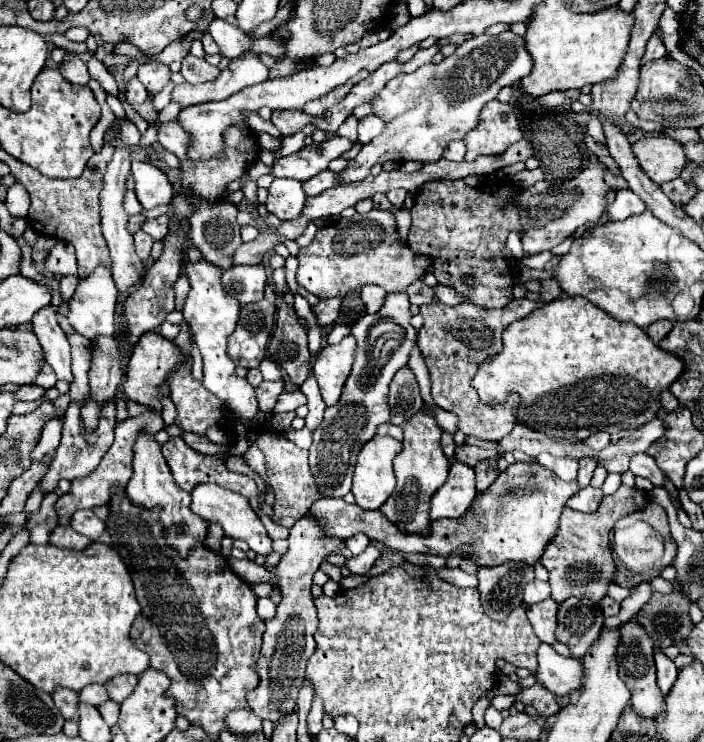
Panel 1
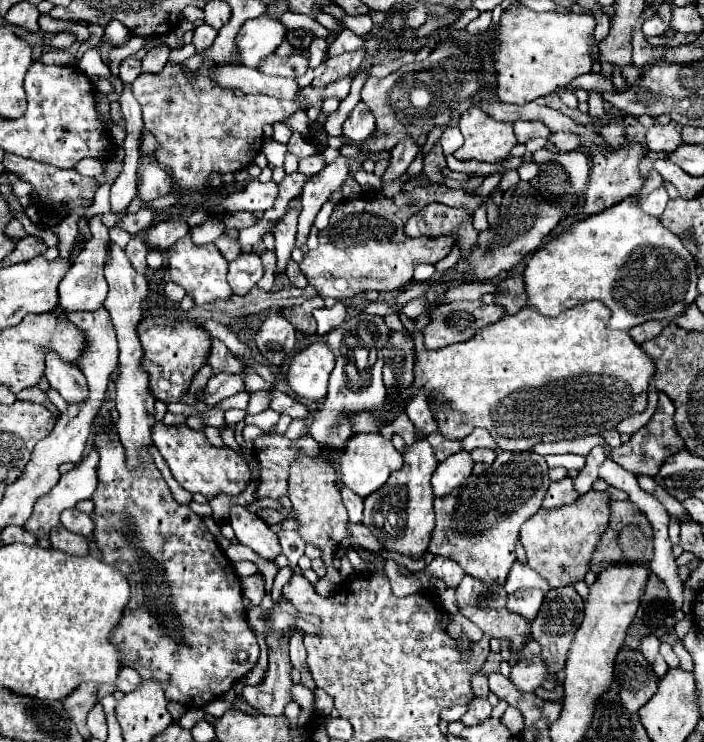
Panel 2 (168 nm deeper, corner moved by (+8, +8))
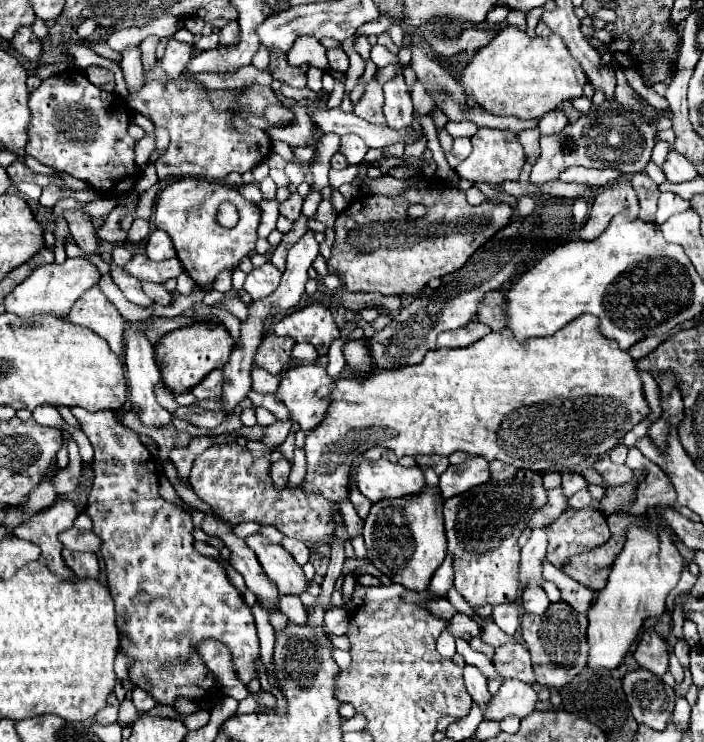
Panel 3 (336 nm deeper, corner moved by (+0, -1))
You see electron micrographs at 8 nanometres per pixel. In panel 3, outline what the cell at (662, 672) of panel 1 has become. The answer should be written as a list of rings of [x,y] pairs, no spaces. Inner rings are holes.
[[[647,629],[643,633],[643,639],[639,641],[637,653],[633,653],[633,657],[641,669],[647,669],[655,675],[663,675],[669,667],[667,645],[653,629]]]

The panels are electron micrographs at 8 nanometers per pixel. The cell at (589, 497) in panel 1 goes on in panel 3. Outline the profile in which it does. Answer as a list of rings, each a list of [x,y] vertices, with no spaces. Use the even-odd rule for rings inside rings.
[[[561,489],[549,491],[547,493],[547,503],[533,513],[533,517],[529,519],[529,527],[531,529],[537,529],[537,527],[543,527],[543,525],[553,523],[563,513],[565,501],[567,501],[567,497],[561,493]]]

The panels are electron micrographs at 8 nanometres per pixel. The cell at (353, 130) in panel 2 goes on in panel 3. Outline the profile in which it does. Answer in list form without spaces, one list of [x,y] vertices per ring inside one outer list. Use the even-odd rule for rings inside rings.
[[[345,135],[345,137],[341,137],[339,153],[345,155],[349,165],[359,165],[367,153],[367,147],[365,147],[365,141],[359,139],[357,135]]]

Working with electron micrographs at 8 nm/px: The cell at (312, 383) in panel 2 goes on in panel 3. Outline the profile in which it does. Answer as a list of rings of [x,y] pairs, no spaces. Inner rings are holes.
[[[301,363],[281,373],[281,383],[275,395],[285,403],[291,421],[295,421],[301,431],[307,433],[315,429],[325,417],[327,401],[317,399],[315,391],[329,383],[333,383],[333,379],[315,363]]]

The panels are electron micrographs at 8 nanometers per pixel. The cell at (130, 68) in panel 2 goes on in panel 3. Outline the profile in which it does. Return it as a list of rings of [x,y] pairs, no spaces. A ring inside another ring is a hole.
[[[147,37],[139,45],[139,49],[143,53],[143,69],[155,67],[155,47],[157,47],[157,43],[159,43],[159,37]]]

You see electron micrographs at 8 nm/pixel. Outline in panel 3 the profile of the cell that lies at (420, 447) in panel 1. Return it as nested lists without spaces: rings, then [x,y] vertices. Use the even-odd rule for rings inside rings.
[[[425,489],[413,499],[383,499],[373,505],[365,519],[363,539],[369,549],[371,563],[379,563],[377,569],[393,583],[411,591],[425,591],[435,569],[443,563],[447,553],[447,537],[443,529],[443,517],[439,513],[439,495],[433,489]]]

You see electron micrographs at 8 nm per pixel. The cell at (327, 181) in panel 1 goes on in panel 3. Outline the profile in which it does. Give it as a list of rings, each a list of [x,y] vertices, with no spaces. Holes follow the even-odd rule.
[[[291,193],[291,197],[279,205],[279,213],[289,221],[297,221],[297,217],[301,215],[301,205],[303,205],[303,197],[299,193]]]

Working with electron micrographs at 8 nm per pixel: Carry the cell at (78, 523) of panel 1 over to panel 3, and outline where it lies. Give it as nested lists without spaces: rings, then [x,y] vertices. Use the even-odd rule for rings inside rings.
[[[75,527],[63,531],[59,541],[63,543],[63,547],[69,547],[71,551],[97,553],[101,549],[101,539],[97,539],[97,535],[93,535],[93,531],[79,531]]]

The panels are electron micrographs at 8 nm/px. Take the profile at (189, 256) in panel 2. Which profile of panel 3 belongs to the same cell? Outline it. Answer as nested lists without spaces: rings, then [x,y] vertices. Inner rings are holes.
[[[175,179],[155,199],[155,227],[163,229],[173,239],[185,273],[199,287],[211,287],[221,271],[239,265],[239,261],[255,249],[259,219],[261,211],[255,203],[247,201],[235,187],[211,179]],[[223,201],[235,203],[239,211],[239,223],[235,229],[223,229],[215,219],[217,207]]]

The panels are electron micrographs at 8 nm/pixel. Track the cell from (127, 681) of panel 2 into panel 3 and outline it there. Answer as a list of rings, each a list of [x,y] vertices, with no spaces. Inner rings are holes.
[[[139,687],[133,689],[131,699],[133,699],[133,705],[137,707],[139,713],[147,713],[147,711],[151,711],[157,705],[157,701],[151,697],[151,693],[147,693],[147,691],[139,689]]]

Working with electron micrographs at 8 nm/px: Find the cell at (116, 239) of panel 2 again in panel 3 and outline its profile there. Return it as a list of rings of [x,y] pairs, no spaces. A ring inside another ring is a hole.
[[[125,245],[113,247],[111,253],[113,253],[113,261],[117,261],[117,267],[123,267],[133,257],[133,253],[129,251],[129,247],[125,247]]]

